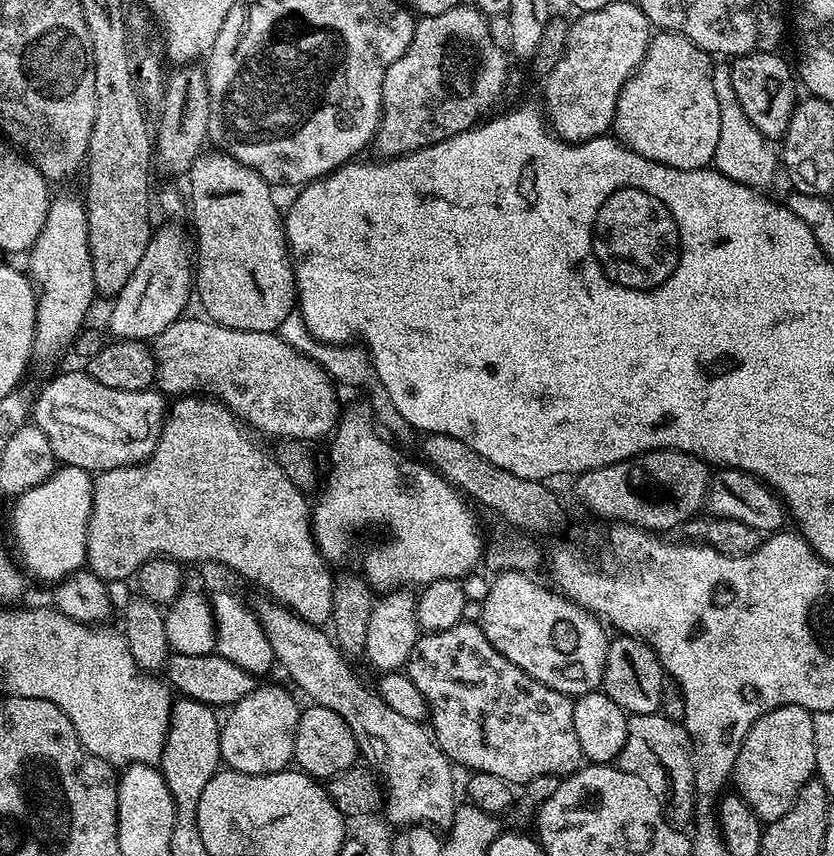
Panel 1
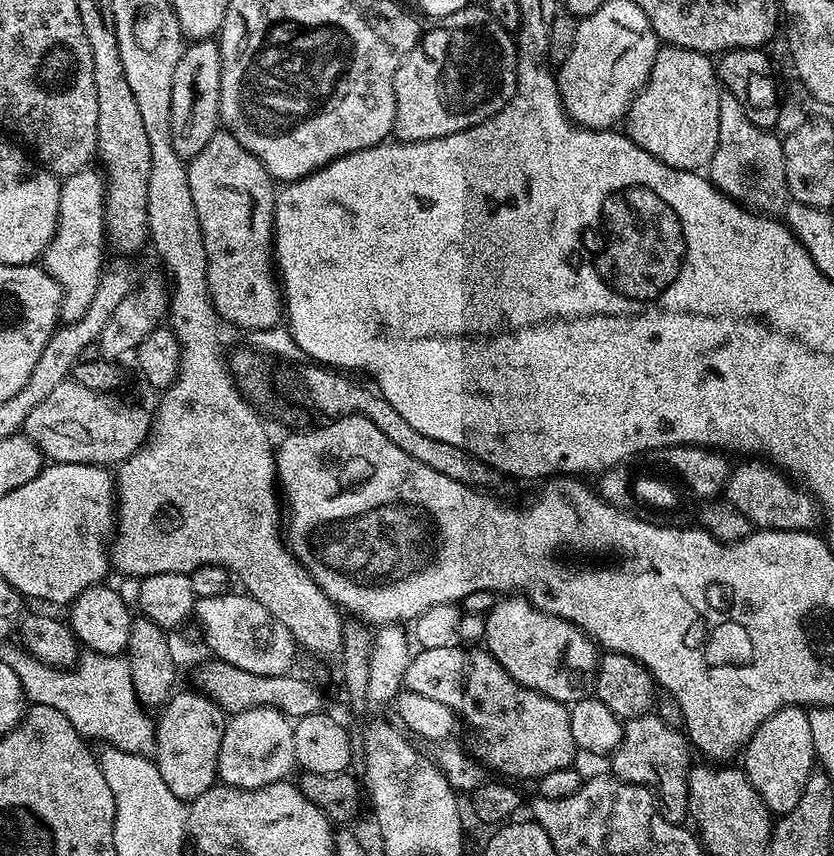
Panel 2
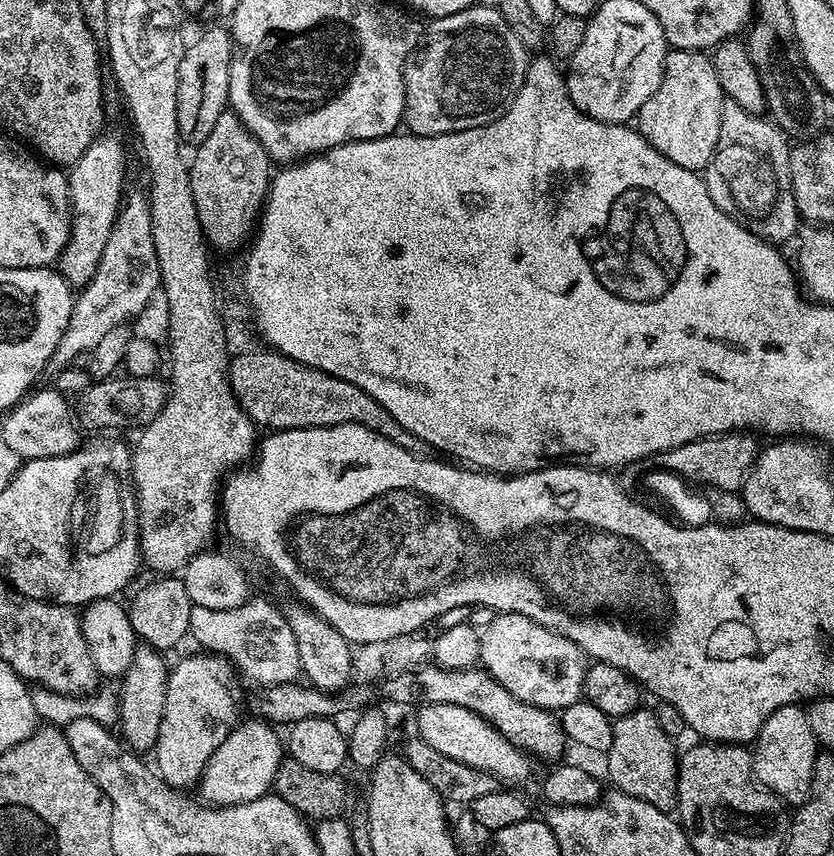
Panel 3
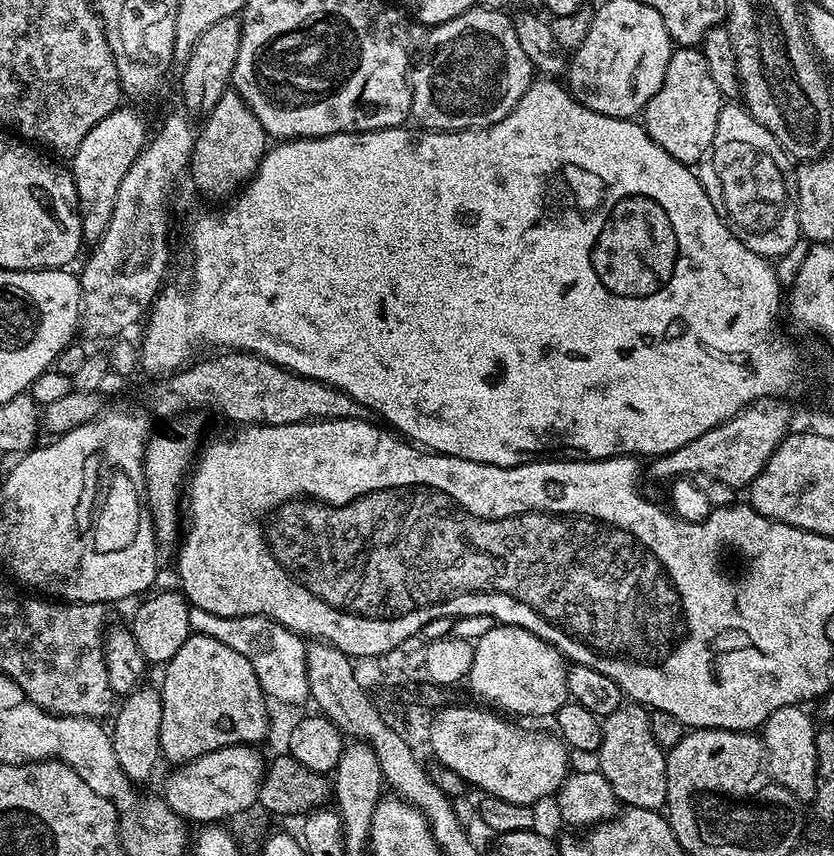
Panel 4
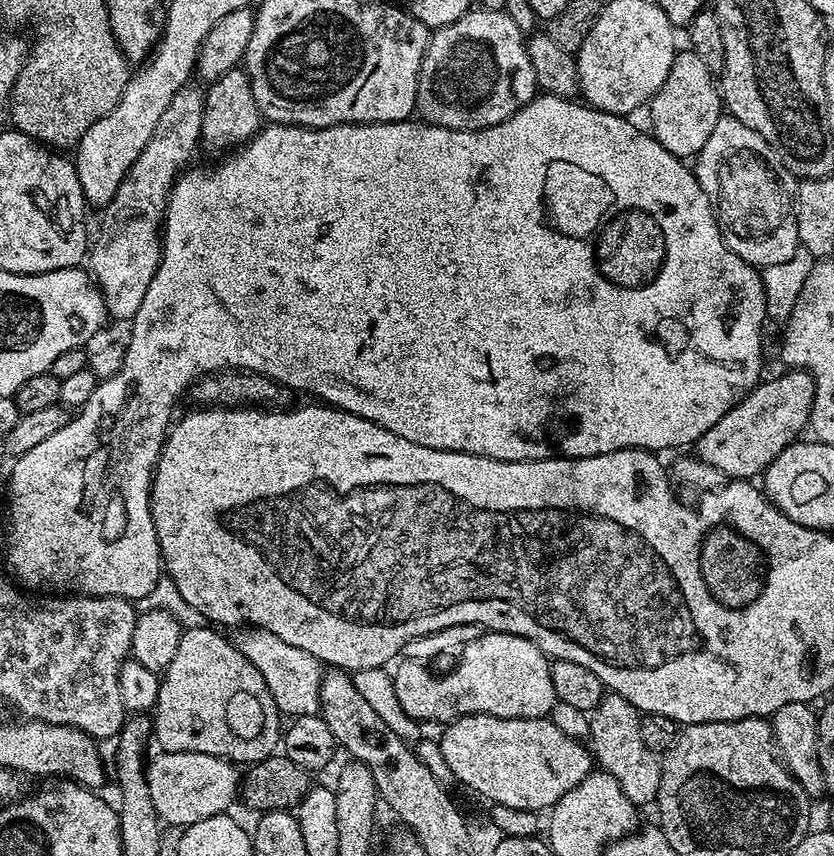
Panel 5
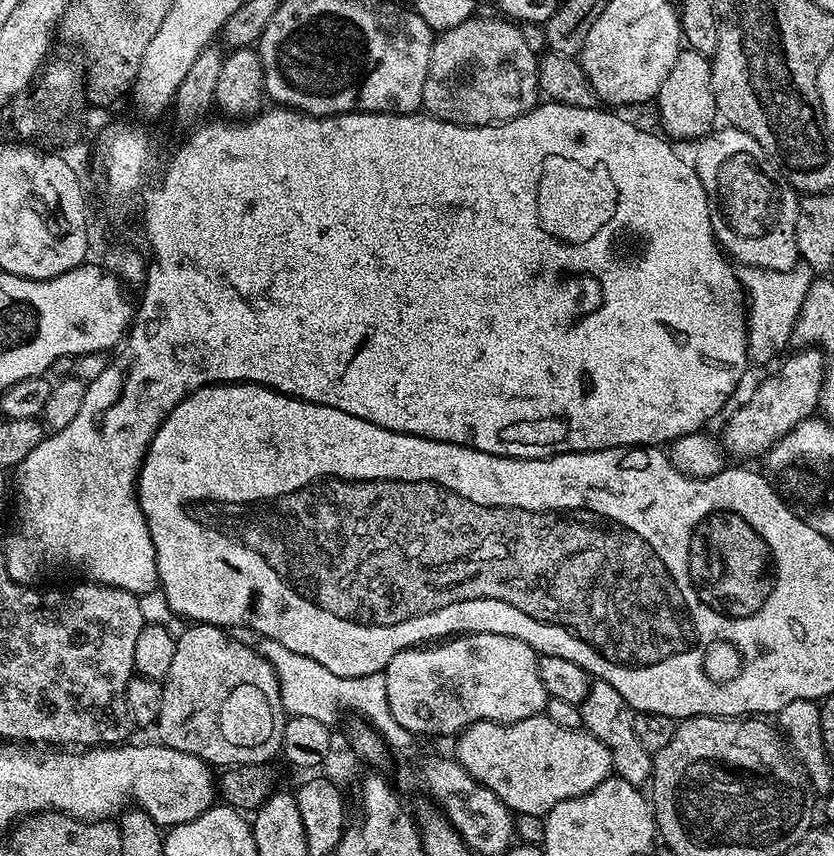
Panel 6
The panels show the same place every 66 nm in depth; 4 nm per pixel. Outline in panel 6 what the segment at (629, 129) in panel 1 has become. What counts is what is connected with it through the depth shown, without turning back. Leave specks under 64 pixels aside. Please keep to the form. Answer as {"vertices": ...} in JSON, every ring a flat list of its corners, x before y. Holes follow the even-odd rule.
{"vertices":[[689,47,680,51,674,66,670,66,670,74,666,74,666,82,662,82,658,90,654,107,660,111,660,124,664,127,663,135,673,141,696,142,713,131,718,120,718,113,712,89,711,59]]}

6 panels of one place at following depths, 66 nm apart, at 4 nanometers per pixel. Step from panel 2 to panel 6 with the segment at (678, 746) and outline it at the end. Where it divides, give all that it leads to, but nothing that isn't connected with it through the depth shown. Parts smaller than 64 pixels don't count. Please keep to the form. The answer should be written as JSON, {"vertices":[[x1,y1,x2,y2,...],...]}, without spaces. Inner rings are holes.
{"vertices":[[593,679,588,685,586,698,578,707,580,723,584,731,589,732,594,738,598,738,598,742,602,742,602,746,606,746,606,750,610,750,613,773,631,784,647,785,652,779,653,753,642,750,642,745,638,743,632,721,634,710,626,702,626,698,622,698,622,694,618,694,618,690,614,690,614,686]]}

